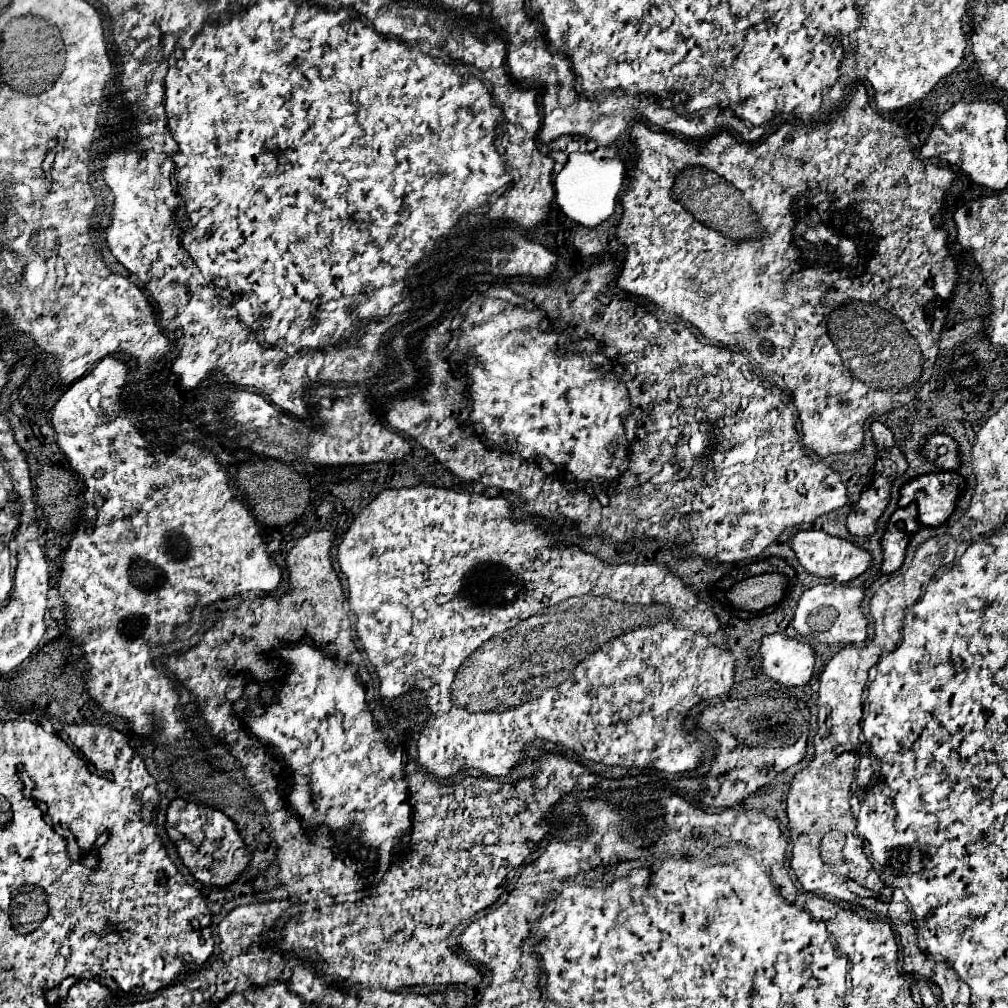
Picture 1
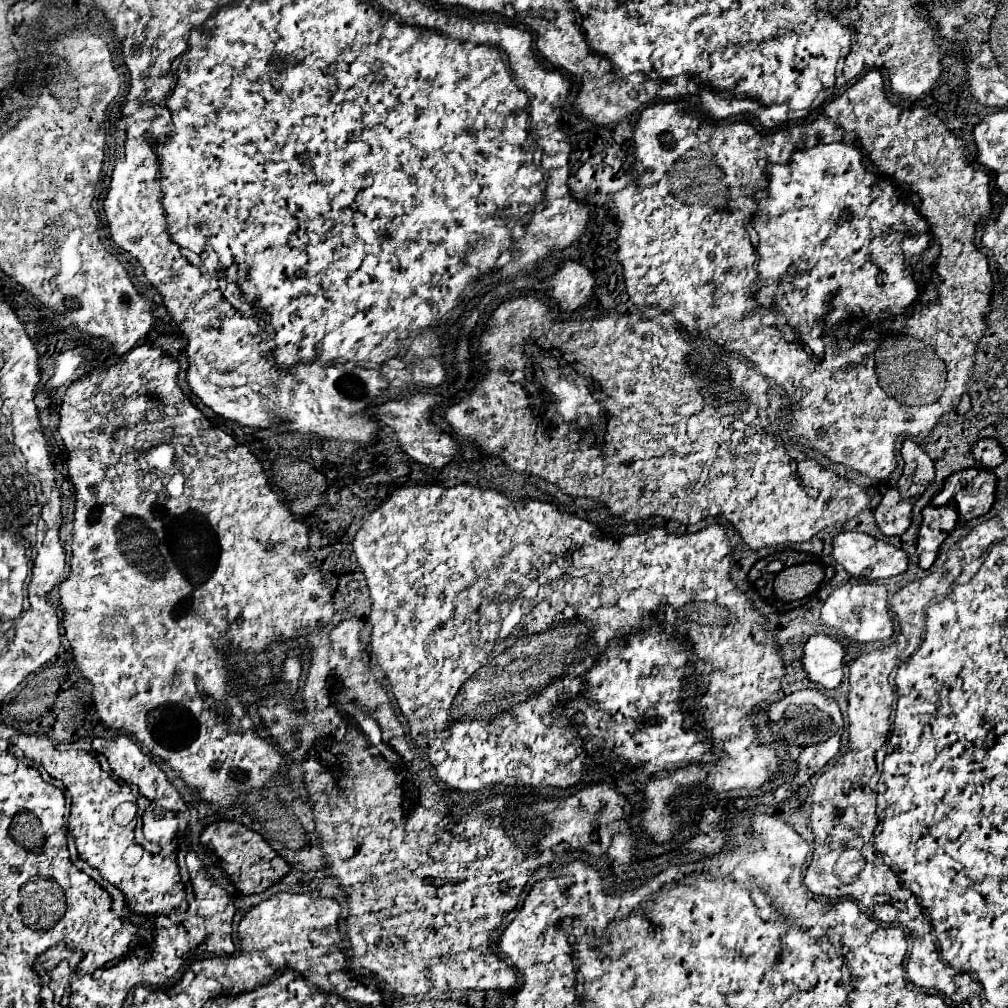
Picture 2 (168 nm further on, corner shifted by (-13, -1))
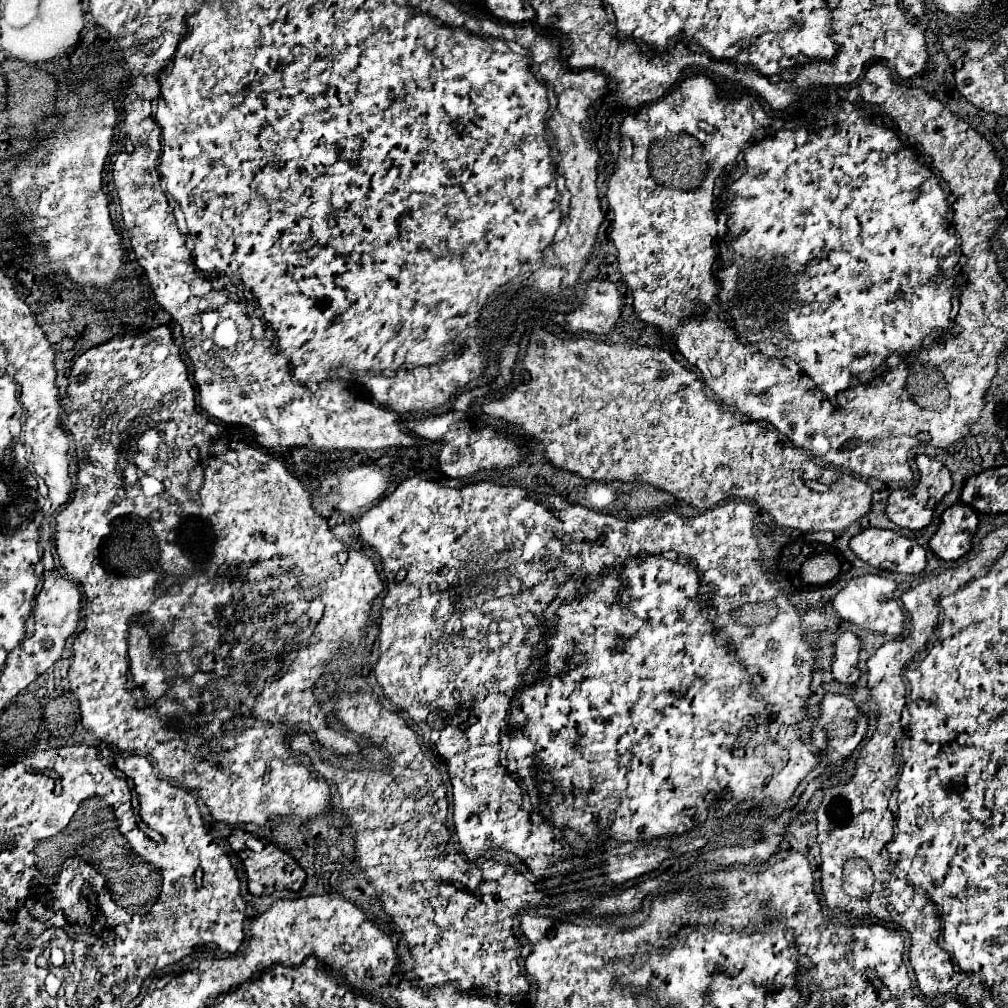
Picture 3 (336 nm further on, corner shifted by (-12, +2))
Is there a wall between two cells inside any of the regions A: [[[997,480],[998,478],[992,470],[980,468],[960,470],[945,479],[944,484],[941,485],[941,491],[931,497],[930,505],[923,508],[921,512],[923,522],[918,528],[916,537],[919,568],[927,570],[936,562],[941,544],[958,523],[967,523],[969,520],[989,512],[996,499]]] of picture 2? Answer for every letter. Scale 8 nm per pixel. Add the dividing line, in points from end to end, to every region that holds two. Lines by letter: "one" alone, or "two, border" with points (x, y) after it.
A: two, border (930, 505), (953, 504), (958, 522)

